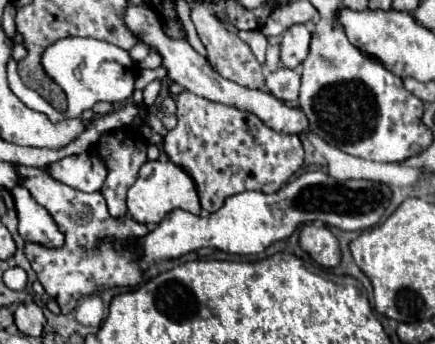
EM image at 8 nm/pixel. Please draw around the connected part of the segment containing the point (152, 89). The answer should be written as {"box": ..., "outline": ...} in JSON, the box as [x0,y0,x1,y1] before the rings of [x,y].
{"box":[144,79,162,105],"outline":[[[156,79],[156,81],[152,81],[152,83],[146,85],[146,89],[144,89],[144,103],[146,105],[152,105],[154,103],[154,99],[160,93],[160,87],[162,87],[162,81],[160,79]]]}

